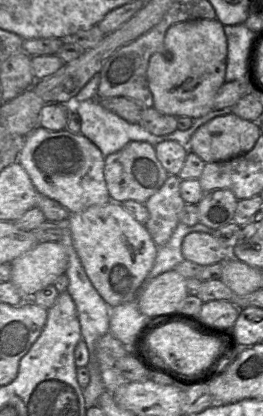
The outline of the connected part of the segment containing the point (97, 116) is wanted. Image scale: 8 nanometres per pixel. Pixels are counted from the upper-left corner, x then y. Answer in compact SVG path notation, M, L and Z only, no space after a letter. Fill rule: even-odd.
M98 73L94 75L90 79L90 81L79 91L79 93L69 100L69 102L75 103L74 110L79 114L81 118L80 133L86 138L88 138L90 141L92 141L100 149L104 157L122 149L126 144L128 144L131 141L144 141L155 146L160 142L172 140L177 141L183 146L188 147L191 136L200 126L202 126L203 124L207 123L215 117L232 113L232 108L223 108L221 110L212 109L209 113L196 119L193 119L191 127L187 130L176 129L174 132L170 134L157 136L147 131L138 123L130 123L124 120L112 111L109 111L106 108L104 108L99 103L98 99L94 99L97 96L97 89L99 83L100 75Z

